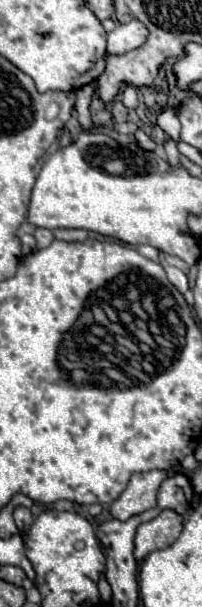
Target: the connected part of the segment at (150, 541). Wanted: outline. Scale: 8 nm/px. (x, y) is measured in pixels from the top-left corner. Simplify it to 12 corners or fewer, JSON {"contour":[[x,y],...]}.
{"contour":[[163,509],[141,523],[135,557],[169,547],[183,531],[183,517]]}

